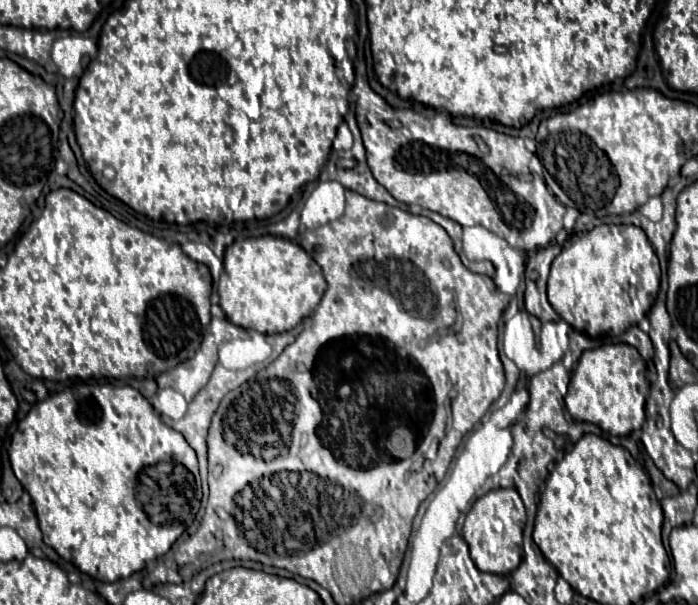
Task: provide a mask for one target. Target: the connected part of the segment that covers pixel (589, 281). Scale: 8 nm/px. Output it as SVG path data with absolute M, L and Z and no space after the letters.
M599 225L595 229L591 229L589 233L581 235L575 243L571 243L569 247L565 247L551 263L551 273L549 273L549 281L547 281L547 297L549 297L549 303L551 307L555 309L555 313L567 321L571 327L575 327L577 331L581 333L587 333L589 337L599 337L599 335L621 335L627 327L635 325L647 316L655 297L657 297L657 291L659 291L659 261L657 261L657 255L647 239L647 235L635 227L635 225Z

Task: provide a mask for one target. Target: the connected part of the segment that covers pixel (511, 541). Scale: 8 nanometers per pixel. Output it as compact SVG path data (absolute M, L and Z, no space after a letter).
M495 489L477 499L471 511L465 517L463 539L469 545L471 559L477 569L485 573L509 575L515 567L519 567L523 559L523 528L526 521L526 509L521 503L521 497L515 489Z

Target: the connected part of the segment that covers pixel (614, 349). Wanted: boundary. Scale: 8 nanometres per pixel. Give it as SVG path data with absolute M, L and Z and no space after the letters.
M627 343L601 345L583 351L569 383L565 407L575 421L587 421L599 425L609 435L625 437L635 429L641 429L645 421L645 399L649 383L645 377L645 363L639 351Z

